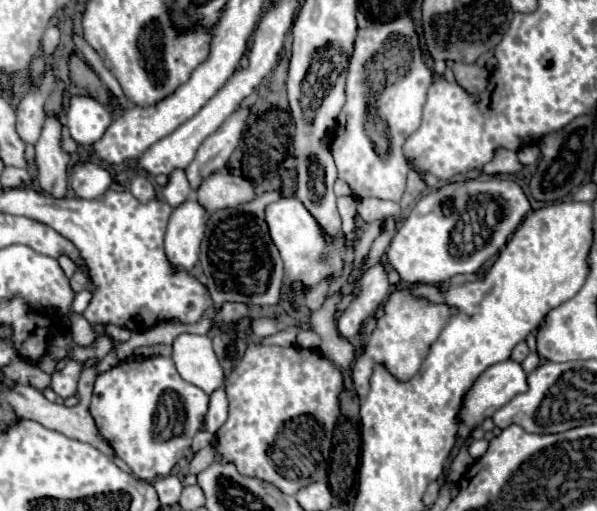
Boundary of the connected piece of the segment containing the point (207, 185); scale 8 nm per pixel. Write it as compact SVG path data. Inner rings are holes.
M214 172L196 190L196 200L210 214L220 208L232 208L254 198L254 186L240 176Z

